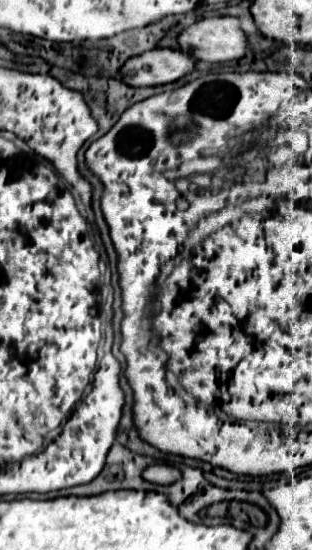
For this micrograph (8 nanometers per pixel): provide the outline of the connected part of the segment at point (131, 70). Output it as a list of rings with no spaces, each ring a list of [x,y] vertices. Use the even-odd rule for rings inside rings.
[[[154,48],[128,60],[120,72],[130,86],[160,86],[188,76],[194,66],[196,60],[182,50]]]

